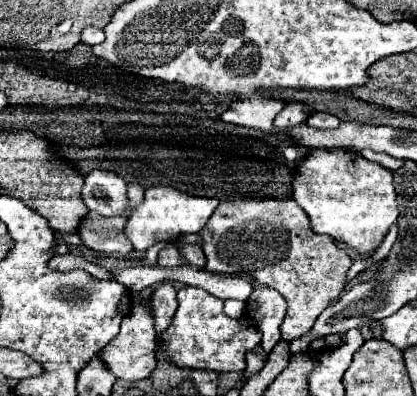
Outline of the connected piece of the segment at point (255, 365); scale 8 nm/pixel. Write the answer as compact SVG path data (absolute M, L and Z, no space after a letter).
M247 351L245 359L247 359L247 369L245 369L245 375L247 375L247 379L249 379L249 377L253 377L255 373L259 373L259 371L263 369L263 365L265 365L263 357L259 357L255 351Z

